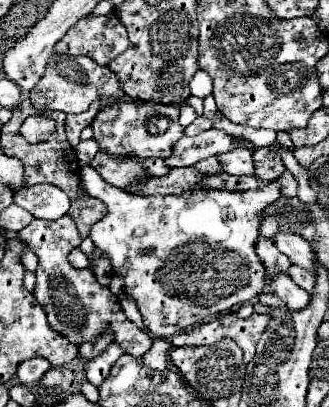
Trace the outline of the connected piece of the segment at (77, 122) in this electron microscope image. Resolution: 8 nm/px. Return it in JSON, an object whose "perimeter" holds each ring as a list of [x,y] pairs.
{"perimeter":[[[90,106],[82,114],[68,114],[68,118],[66,118],[66,136],[68,136],[68,142],[72,146],[76,146],[80,142],[82,128],[88,126],[88,124],[92,124],[94,116],[98,114],[98,110],[100,110],[100,106]]]}

